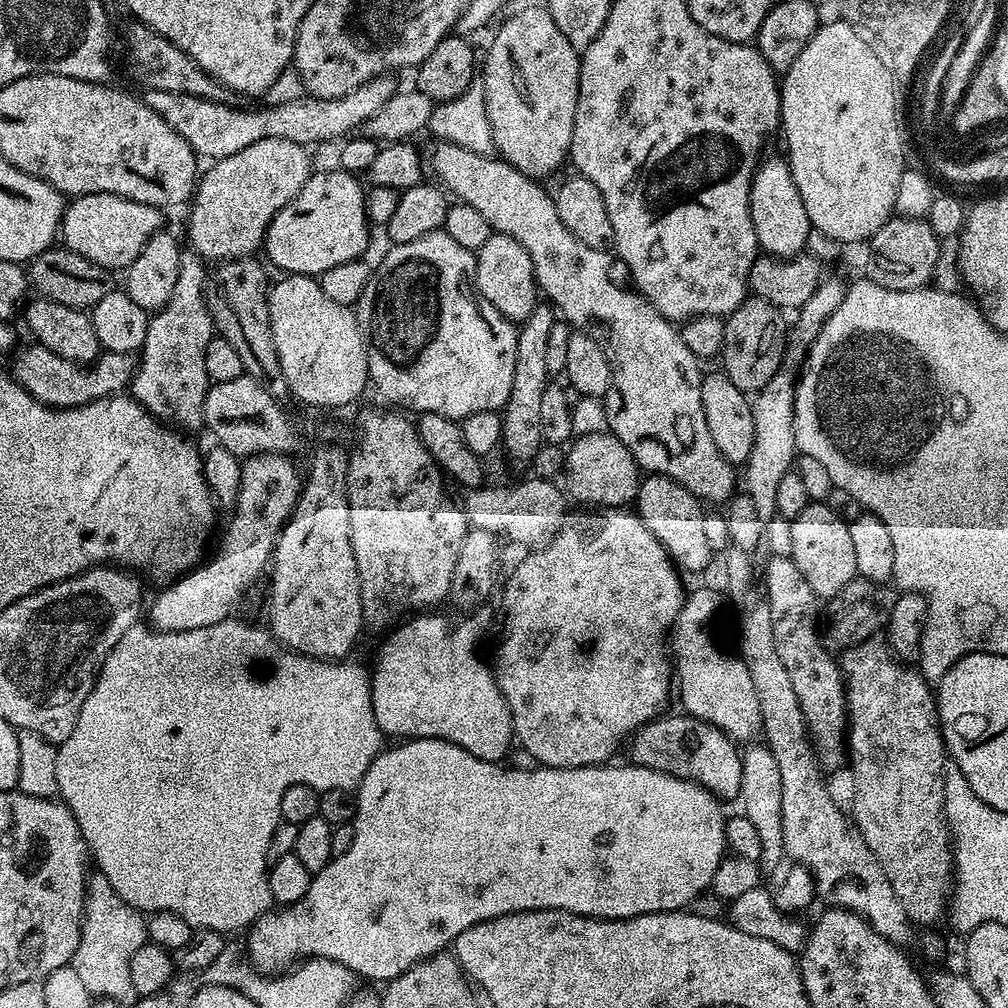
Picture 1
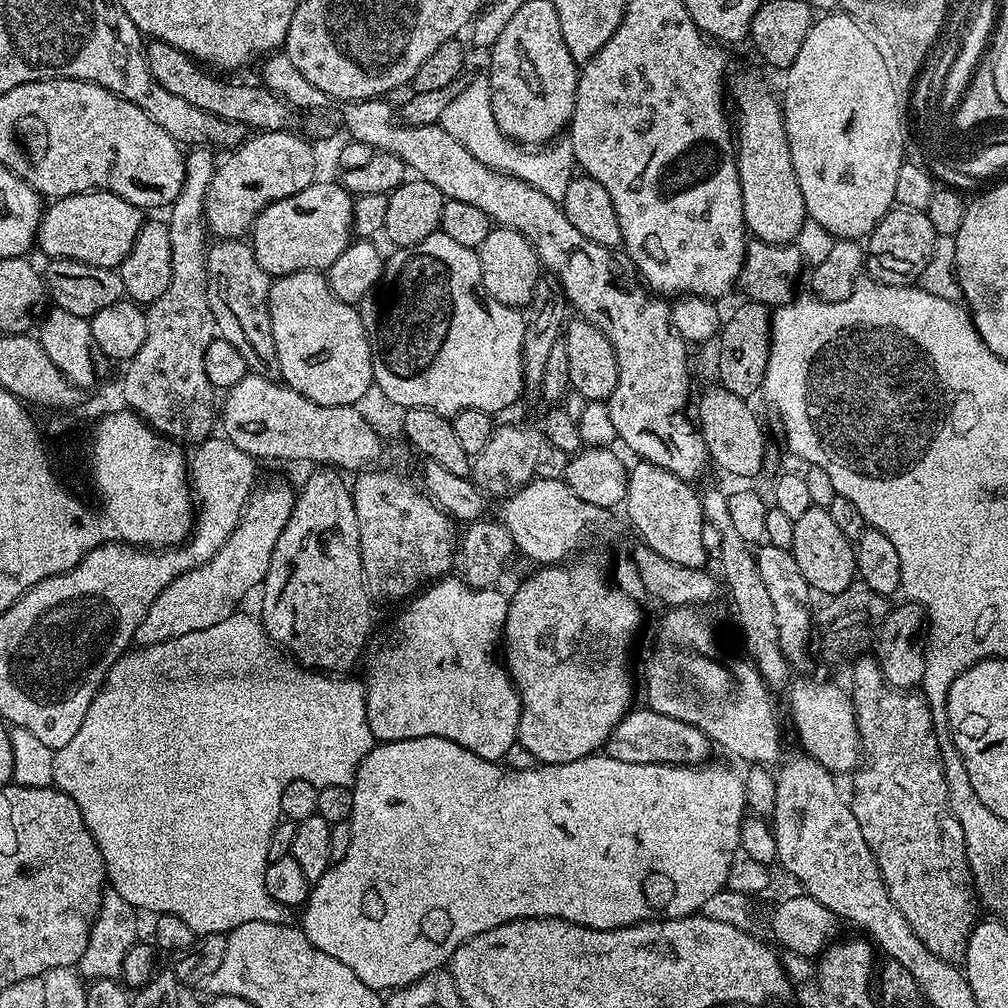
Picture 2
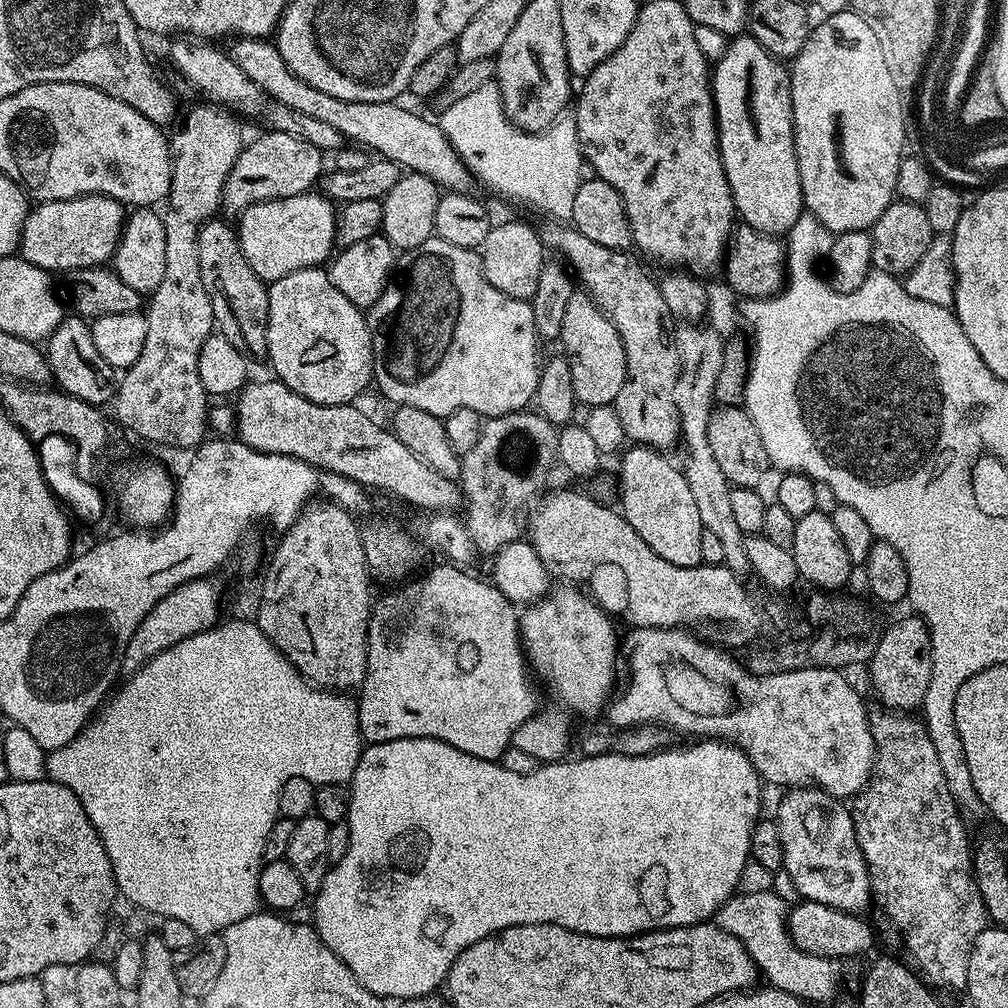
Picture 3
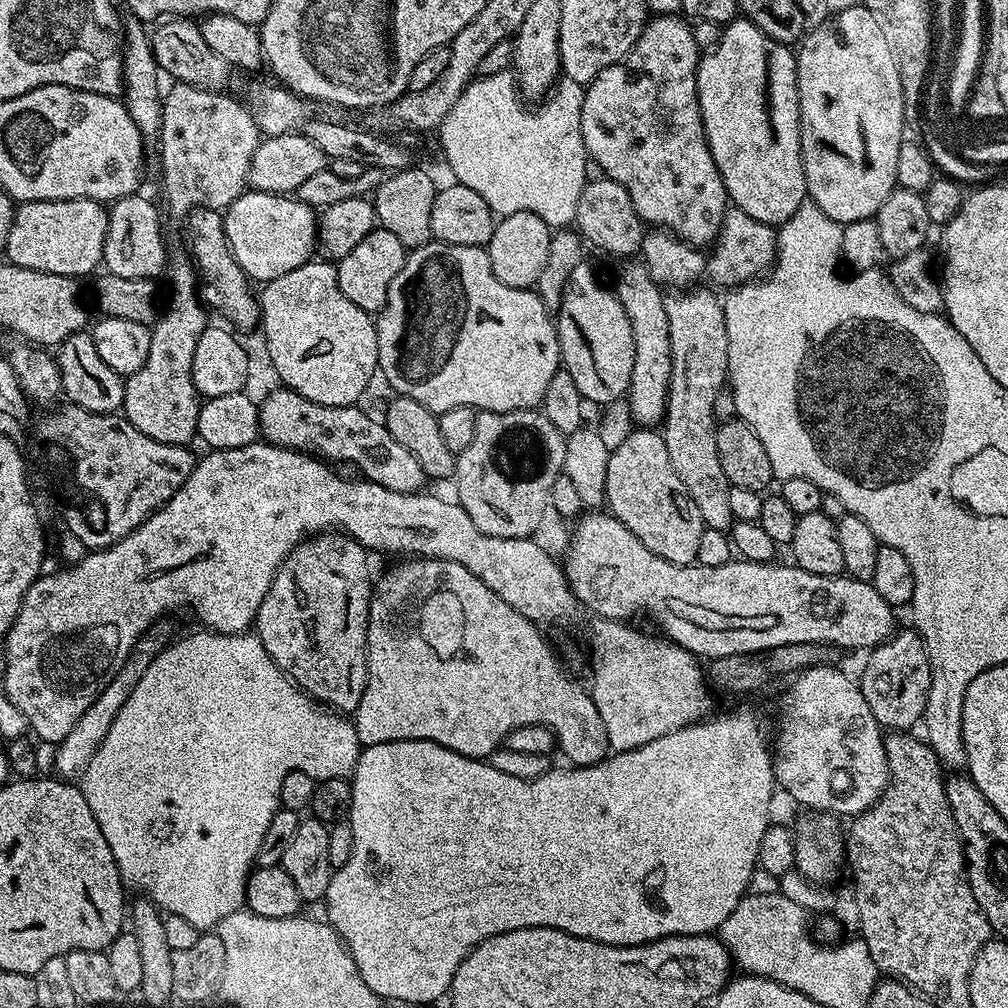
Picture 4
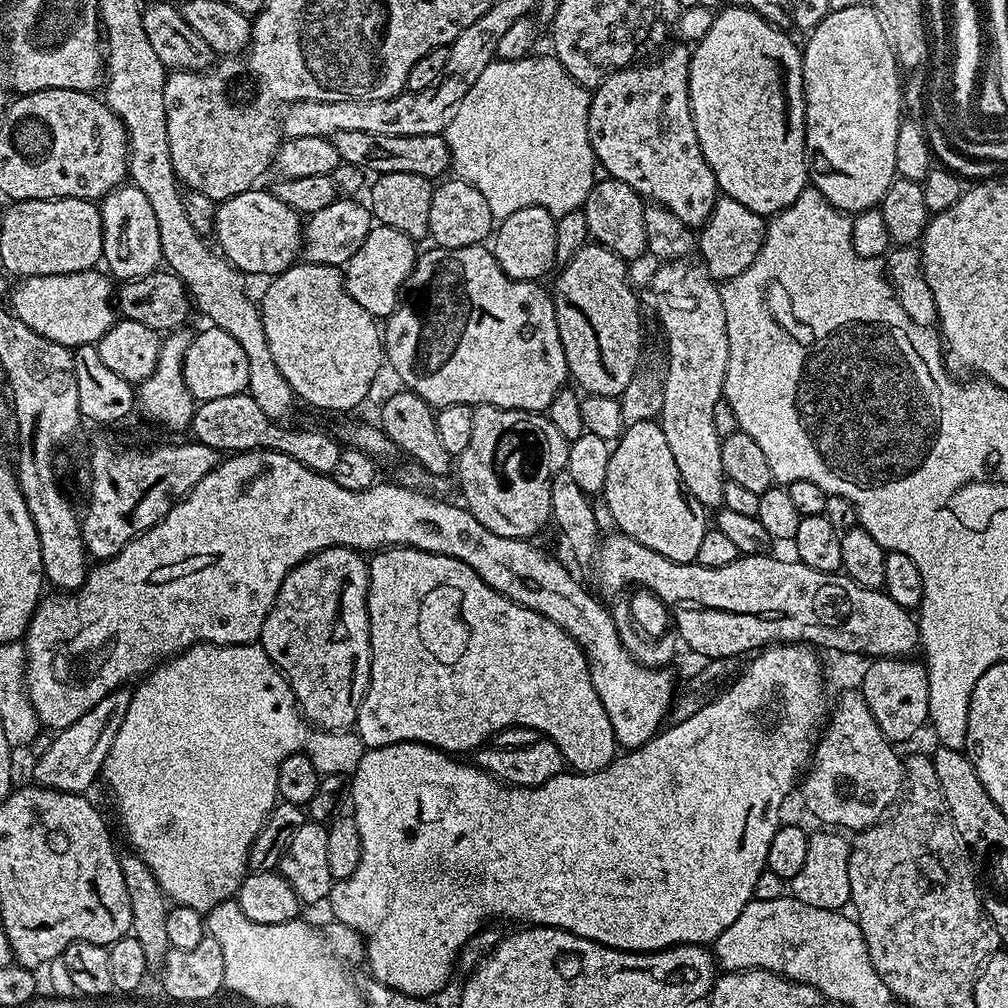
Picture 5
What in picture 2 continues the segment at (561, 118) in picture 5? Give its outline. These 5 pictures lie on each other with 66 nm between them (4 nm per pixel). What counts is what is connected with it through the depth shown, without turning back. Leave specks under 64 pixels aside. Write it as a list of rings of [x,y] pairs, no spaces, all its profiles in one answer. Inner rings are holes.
[[[473,75],[469,79],[466,90],[462,90],[462,94],[458,94],[458,98],[446,106],[439,125],[446,130],[446,134],[458,138],[458,142],[462,142],[462,146],[466,146],[466,150],[470,150],[470,154],[482,162],[482,166],[510,174],[534,186],[534,190],[540,190],[551,200],[563,202],[566,198],[566,186],[570,186],[574,175],[571,143],[556,142],[551,146],[532,147],[517,144],[515,140],[504,136],[502,130],[498,130],[498,122],[494,122],[492,92],[488,89],[487,75]]]

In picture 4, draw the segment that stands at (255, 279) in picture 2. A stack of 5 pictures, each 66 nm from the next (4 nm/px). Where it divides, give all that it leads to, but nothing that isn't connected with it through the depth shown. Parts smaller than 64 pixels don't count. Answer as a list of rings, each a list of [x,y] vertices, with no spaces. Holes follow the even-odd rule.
[[[198,206],[188,212],[186,223],[188,223],[188,236],[192,239],[190,256],[194,261],[199,283],[202,285],[203,299],[209,305],[212,303],[229,320],[227,323],[233,329],[257,327],[260,324],[260,302],[254,291],[253,281],[248,279],[242,266],[238,266],[238,258],[234,258],[230,250],[221,209]]]

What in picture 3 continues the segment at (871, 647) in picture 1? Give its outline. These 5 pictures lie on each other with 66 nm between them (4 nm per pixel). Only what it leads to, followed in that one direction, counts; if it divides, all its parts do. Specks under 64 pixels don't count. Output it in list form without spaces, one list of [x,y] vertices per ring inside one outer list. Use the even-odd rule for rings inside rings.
[[[895,710],[879,711],[873,711],[870,716],[876,747],[876,766],[867,788],[850,808],[858,846],[868,864],[874,900],[876,904],[880,903],[881,910],[900,931],[912,955],[911,963],[933,985],[941,984],[944,988],[964,990],[968,986],[972,943],[984,928],[989,927],[990,917],[976,885],[974,852],[970,844],[968,848],[968,832],[960,821],[962,812],[946,786],[942,765],[938,763],[938,754],[934,754],[934,742],[930,742],[930,734],[923,719],[916,714]]]

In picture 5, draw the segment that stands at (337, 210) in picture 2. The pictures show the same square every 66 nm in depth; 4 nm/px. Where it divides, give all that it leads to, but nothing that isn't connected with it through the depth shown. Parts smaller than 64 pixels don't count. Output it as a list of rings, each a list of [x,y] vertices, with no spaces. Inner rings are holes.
[[[253,186],[247,192],[217,203],[214,237],[216,236],[217,242],[220,243],[219,251],[228,263],[233,264],[249,277],[271,278],[297,263],[302,252],[302,216],[290,206],[286,206],[286,202],[282,202],[271,191],[259,192],[258,189],[259,187]]]

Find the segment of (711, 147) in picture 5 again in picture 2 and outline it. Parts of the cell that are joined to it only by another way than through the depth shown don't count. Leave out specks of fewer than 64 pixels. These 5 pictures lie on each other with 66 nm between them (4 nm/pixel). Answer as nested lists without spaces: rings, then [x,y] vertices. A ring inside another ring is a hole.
[[[744,72],[736,81],[730,84],[730,104],[736,107],[734,112],[734,139],[736,141],[736,161],[738,162],[740,185],[742,186],[742,210],[744,211],[744,225],[748,227],[749,233],[755,239],[766,242],[767,244],[791,244],[796,239],[796,235],[803,232],[806,227],[806,202],[802,198],[802,186],[798,186],[798,178],[794,174],[794,162],[790,158],[790,146],[788,145],[788,135],[784,129],[784,113],[781,101],[774,93],[768,89],[768,84],[756,72]]]

